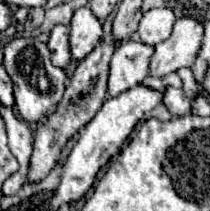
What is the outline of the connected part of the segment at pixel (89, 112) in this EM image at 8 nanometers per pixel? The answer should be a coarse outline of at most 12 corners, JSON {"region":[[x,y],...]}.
{"region":[[102,40],[78,62],[64,98],[36,126],[28,184],[58,164],[66,142],[106,100],[110,56]]}

